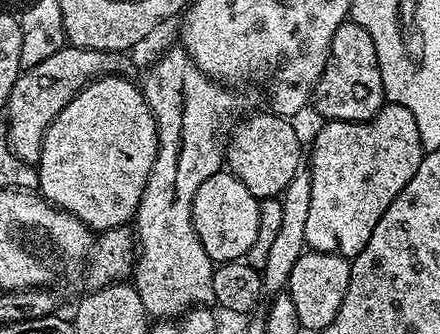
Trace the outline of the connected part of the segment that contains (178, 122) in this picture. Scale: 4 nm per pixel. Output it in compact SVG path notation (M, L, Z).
M181 50L164 53L162 60L156 61L154 68L147 70L144 91L148 106L154 110L154 121L160 133L160 147L156 154L154 170L148 174L146 194L138 203L136 287L140 294L140 302L144 302L146 307L147 317L177 318L183 312L199 307L206 300L209 301L212 296L210 290L212 261L208 258L200 238L194 234L190 207L200 182L206 180L212 172L219 171L224 144L223 141L218 141L218 132L227 131L226 108L233 106L234 96L230 93L233 91L227 90L217 82L212 82L209 76L203 76L201 70L195 68L194 63Z

